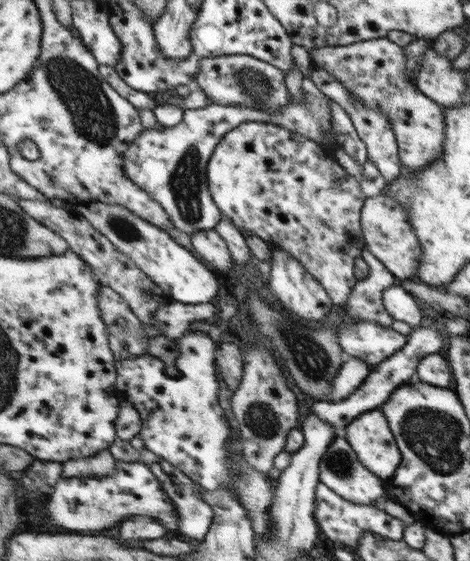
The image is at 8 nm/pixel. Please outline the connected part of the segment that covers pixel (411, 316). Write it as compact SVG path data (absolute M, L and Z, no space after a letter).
M401 285L390 286L383 296L387 312L394 318L394 321L400 321L408 326L417 328L420 325L422 316L417 302L413 296L407 293Z

